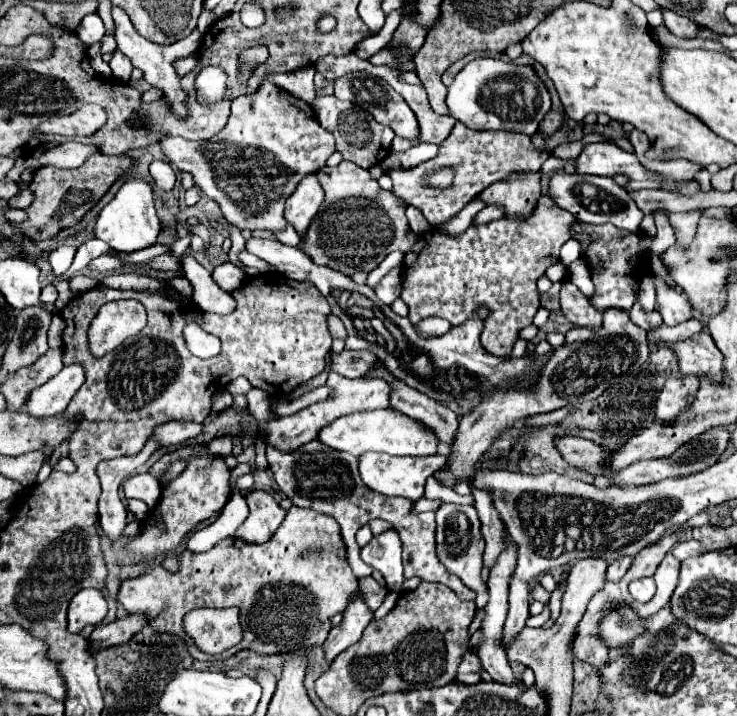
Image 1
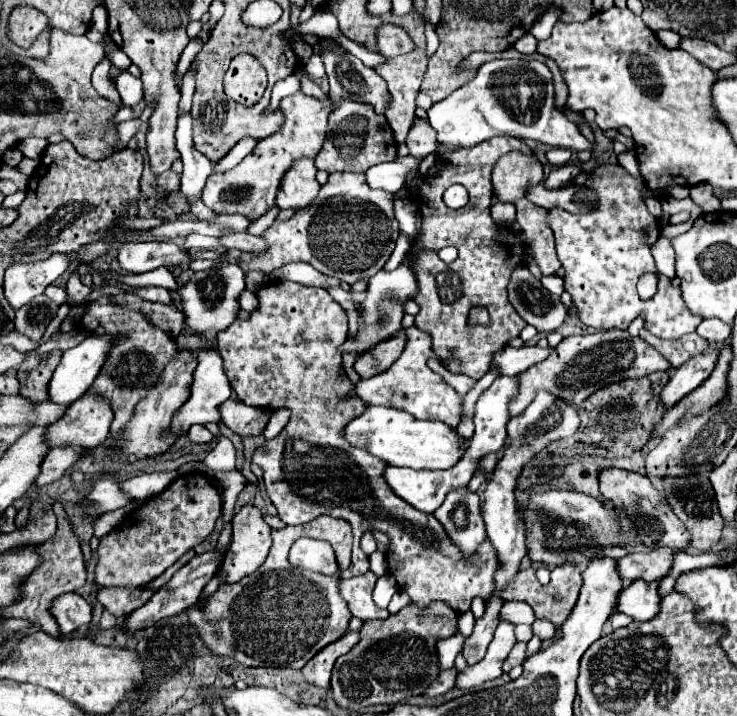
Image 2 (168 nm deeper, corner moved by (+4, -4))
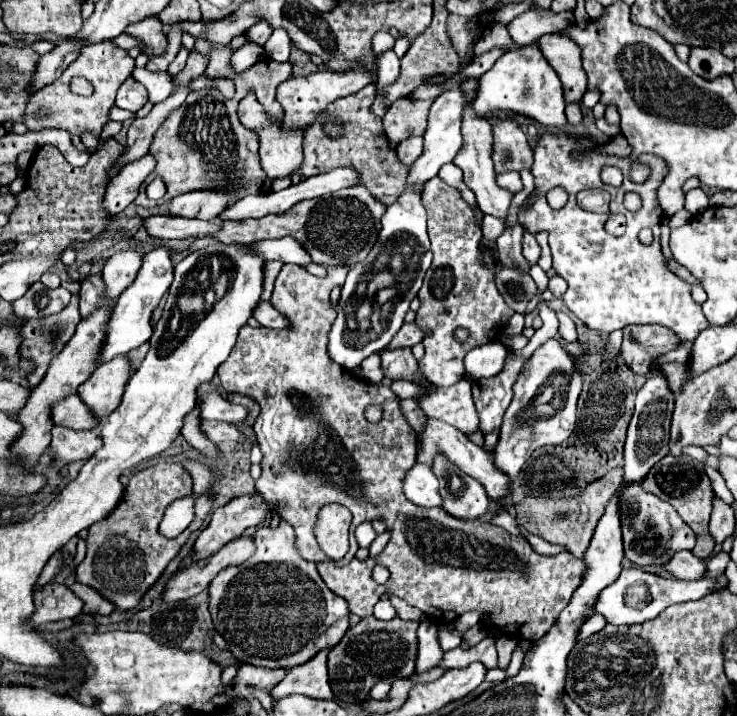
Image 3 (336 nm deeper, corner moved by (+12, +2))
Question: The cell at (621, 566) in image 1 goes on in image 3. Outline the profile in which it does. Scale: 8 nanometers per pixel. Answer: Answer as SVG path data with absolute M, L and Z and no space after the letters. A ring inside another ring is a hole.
M678 551L670 557L670 561L662 565L662 569L674 575L676 579L700 579L706 571L706 565L690 551Z

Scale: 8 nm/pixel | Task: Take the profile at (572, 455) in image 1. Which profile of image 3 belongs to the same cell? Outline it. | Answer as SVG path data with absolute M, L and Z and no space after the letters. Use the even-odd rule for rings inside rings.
M640 483L624 485L620 491L620 521L624 533L624 555L636 565L662 565L676 551L694 547L694 533L680 519L676 509L660 497L644 491Z

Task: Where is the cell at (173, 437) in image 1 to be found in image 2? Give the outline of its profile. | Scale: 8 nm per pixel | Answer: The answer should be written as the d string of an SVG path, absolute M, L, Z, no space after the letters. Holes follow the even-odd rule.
M192 425L192 427L188 429L188 437L190 437L190 441L194 441L194 443L210 443L210 441L214 439L212 431L206 429L204 425Z

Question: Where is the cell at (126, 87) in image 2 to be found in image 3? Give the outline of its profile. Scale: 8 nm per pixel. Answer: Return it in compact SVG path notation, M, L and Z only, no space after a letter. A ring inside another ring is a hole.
M128 77L116 95L116 105L122 109L128 109L132 113L136 113L144 103L148 101L148 91L146 87L142 87L142 83L138 83L134 77Z

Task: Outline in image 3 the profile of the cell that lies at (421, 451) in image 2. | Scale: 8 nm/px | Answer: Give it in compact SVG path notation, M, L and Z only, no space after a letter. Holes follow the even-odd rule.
M426 419L422 431L416 435L416 447L418 447L418 453L416 453L416 461L418 463L426 463L426 465L434 465L434 459L436 455L444 455L448 457L448 461L452 465L456 465L460 471L464 471L466 475L470 475L472 479L480 481L486 489L486 493L494 499L500 499L506 495L506 491L510 491L512 483L508 481L508 477L504 477L504 473L500 473L492 459L484 453L482 447L474 445L464 433L460 433L456 427L448 425L448 423L442 423L442 421L436 421L436 419Z

